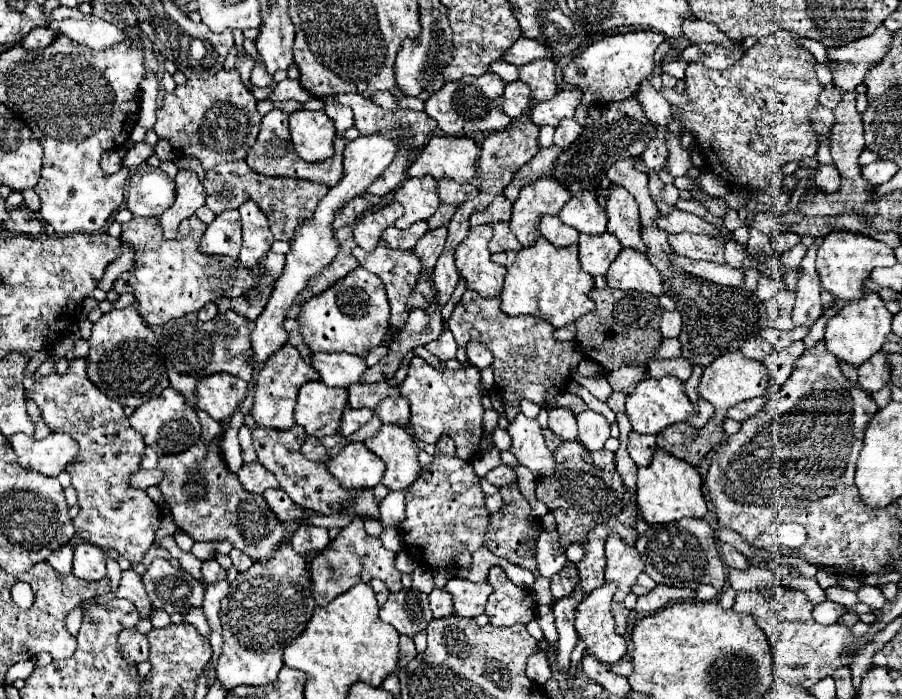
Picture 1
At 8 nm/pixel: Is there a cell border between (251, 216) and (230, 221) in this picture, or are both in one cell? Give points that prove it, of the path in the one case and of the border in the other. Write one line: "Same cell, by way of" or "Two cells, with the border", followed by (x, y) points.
Two cells, with the border (237, 209), (241, 216), (241, 231), (243, 238), (242, 247), (238, 259)

